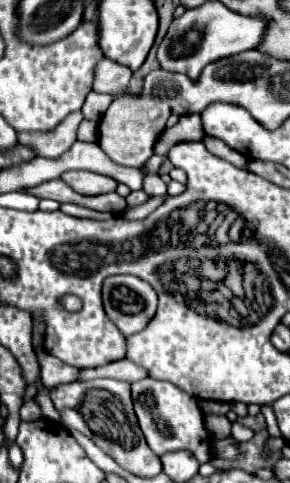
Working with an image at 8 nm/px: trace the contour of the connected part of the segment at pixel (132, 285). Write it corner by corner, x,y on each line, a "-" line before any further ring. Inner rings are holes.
112,275
102,287
104,309
110,321
128,337
142,331
156,315
156,291
134,275

